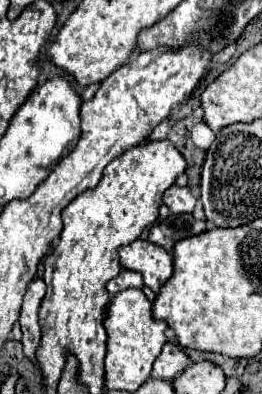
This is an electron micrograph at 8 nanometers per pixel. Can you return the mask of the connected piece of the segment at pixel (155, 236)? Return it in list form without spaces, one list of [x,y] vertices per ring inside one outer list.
[[[185,213],[185,215],[169,215],[165,221],[155,223],[149,231],[149,241],[155,245],[161,245],[167,253],[171,253],[173,245],[179,239],[185,237],[193,237],[199,235],[207,229],[205,221],[195,221],[193,215]]]

